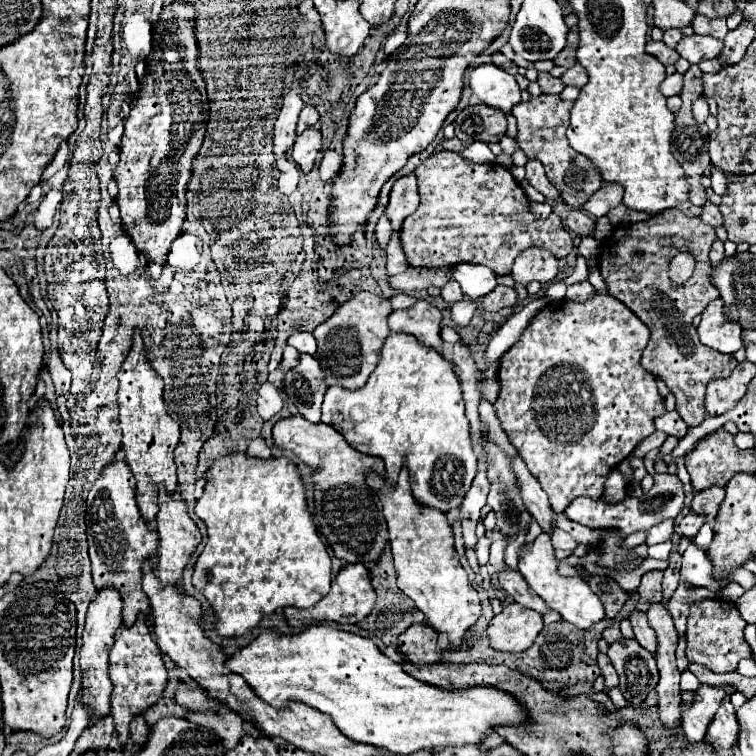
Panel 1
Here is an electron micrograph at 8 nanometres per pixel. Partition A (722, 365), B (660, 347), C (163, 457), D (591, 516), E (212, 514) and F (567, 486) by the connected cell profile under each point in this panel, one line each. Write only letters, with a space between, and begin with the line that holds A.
A B
C
D
E
F

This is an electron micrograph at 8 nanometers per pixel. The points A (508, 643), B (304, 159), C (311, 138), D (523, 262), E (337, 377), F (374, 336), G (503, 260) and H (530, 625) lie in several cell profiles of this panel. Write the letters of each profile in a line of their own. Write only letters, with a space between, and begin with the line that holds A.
A H
B C
D
E F
G

